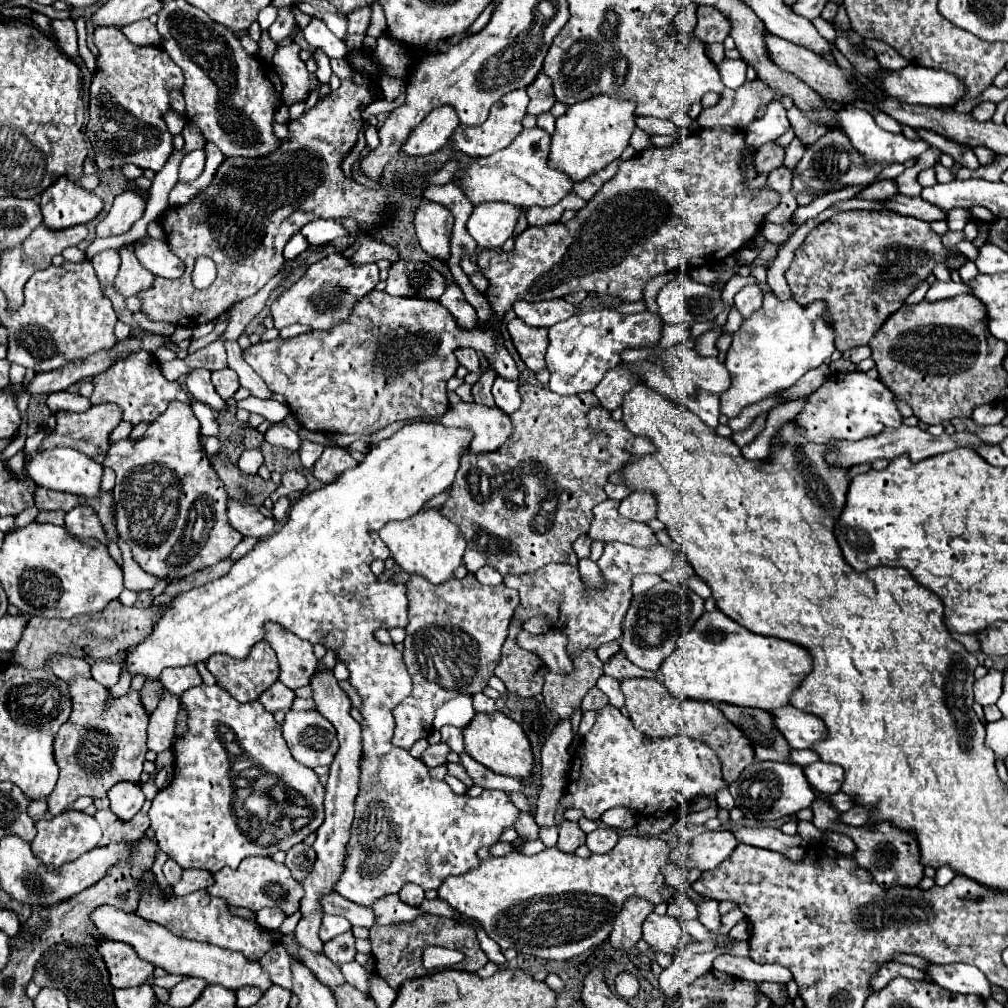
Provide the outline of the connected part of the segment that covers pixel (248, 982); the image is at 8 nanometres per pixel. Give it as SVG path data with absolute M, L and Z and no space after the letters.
M115 906L95 908L91 912L91 922L97 926L99 934L103 934L105 938L131 944L143 960L147 960L153 966L159 966L171 974L197 976L197 978L207 980L209 984L219 984L219 986L229 988L229 990L239 990L243 986L255 986L261 992L267 992L271 986L271 980L263 972L259 962L249 962L239 952L231 952L225 948L211 946L211 944L201 944L201 942L187 940L187 938L179 938L179 936L171 934L167 928L163 928L155 922L149 922L149 920L143 920L137 914L127 914Z

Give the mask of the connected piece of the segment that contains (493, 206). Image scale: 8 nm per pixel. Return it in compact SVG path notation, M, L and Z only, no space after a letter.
M487 202L477 206L467 222L467 232L479 248L501 248L513 236L519 210L507 202Z

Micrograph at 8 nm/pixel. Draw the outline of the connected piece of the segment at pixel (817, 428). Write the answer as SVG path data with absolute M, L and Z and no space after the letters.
M865 372L833 374L819 390L809 396L805 410L795 416L805 428L805 436L811 442L823 444L831 438L837 440L861 440L883 432L885 428L899 428L903 416L895 406L893 394L879 380L869 378Z

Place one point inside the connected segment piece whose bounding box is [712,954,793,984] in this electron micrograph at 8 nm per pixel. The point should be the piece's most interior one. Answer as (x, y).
(742, 967)

